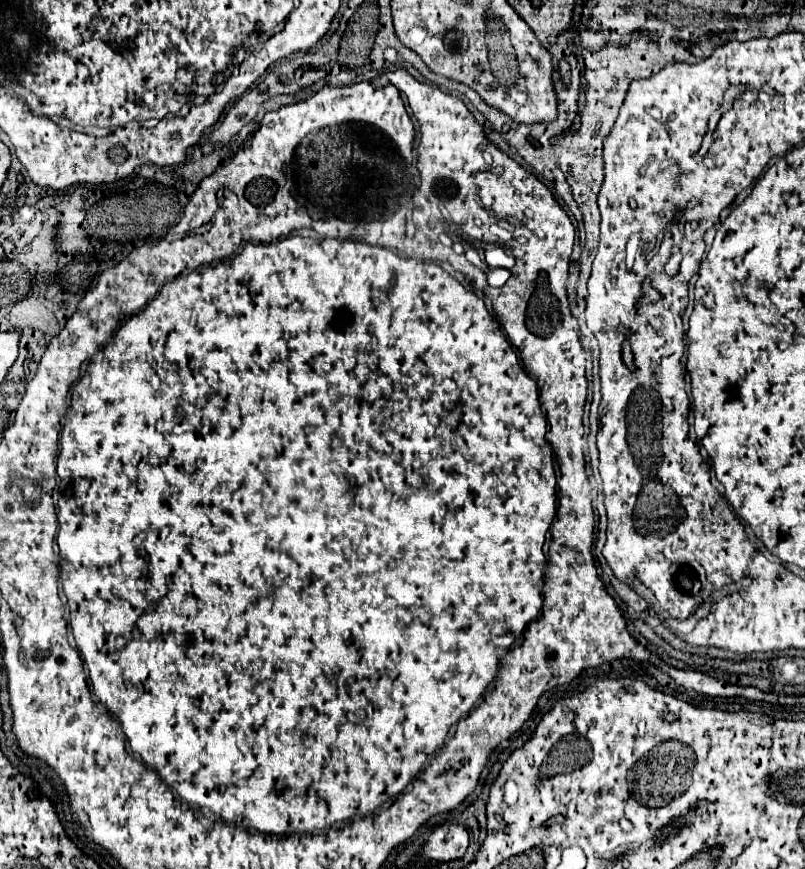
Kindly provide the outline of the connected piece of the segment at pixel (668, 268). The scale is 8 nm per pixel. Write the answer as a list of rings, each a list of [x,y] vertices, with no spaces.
[[[674,246],[670,258],[664,265],[664,270],[669,276],[673,277],[673,275],[678,273],[681,259],[682,254],[679,247]]]

